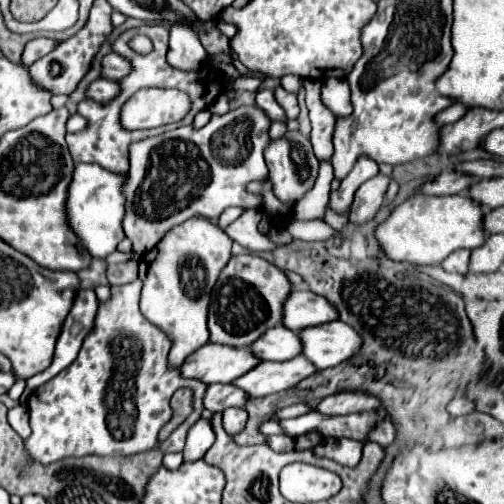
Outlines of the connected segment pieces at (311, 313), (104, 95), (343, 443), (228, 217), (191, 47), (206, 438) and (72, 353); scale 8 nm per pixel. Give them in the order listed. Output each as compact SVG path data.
M294 290L284 304L284 326L294 332L334 320L338 320L338 314L332 302L312 290Z
M100 78L100 80L96 80L96 82L92 82L92 84L88 86L86 94L88 94L92 100L100 102L100 104L108 104L108 102L112 102L112 100L116 98L116 94L120 94L120 86L118 86L118 82L114 82L114 80Z
M324 438L316 448L314 454L316 456L326 456L336 460L342 466L348 464L358 464L358 452L362 452L362 444L364 442L356 442L356 440L348 440L348 438Z
M228 208L228 210L224 210L219 217L218 225L225 229L228 225L230 225L236 218L238 218L242 214L242 208Z
M174 24L170 30L168 62L178 70L198 70L206 62L208 54L200 44L196 32L186 24Z
M198 420L192 428L190 428L190 432L188 432L188 438L186 438L186 448L184 448L184 462L194 462L194 460L200 460L206 452L208 452L208 448L212 446L212 442L216 442L214 440L216 438L216 434L214 434L214 430L212 430L212 424L210 424L210 420Z
M80 290L74 306L62 326L62 334L58 338L56 344L56 352L54 352L54 362L40 374L28 378L28 388L38 388L40 384L48 382L50 378L54 378L60 370L64 370L68 364L74 362L84 338L92 332L94 320L96 320L96 310L98 310L100 300L94 296L94 290Z

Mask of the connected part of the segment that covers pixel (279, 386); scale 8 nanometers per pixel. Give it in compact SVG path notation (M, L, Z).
M296 356L286 362L260 362L254 370L244 374L244 378L236 378L236 386L246 390L250 396L270 396L278 394L280 390L290 390L296 382L308 378L318 368L308 362L304 356Z

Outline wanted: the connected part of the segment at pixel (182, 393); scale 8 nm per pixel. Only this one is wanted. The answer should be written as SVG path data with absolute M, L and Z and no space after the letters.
M180 388L174 396L172 396L172 408L174 408L174 416L172 420L160 430L158 441L163 442L188 418L194 410L194 394L190 388Z

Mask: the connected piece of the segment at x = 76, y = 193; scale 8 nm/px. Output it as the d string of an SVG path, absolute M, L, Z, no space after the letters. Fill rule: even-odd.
M76 164L72 184L68 188L66 210L72 230L78 234L78 238L94 258L106 258L124 238L124 182L126 174L108 174L108 170L96 164Z

